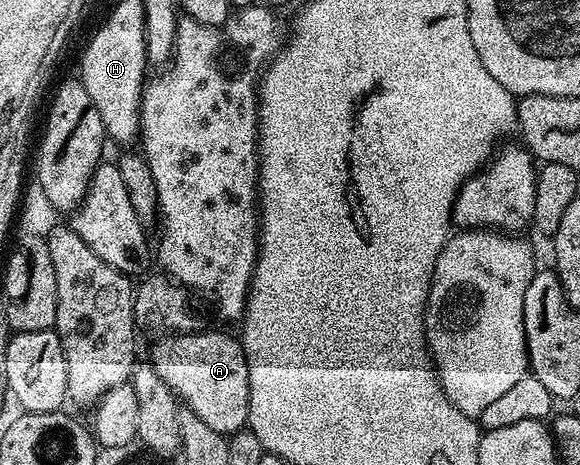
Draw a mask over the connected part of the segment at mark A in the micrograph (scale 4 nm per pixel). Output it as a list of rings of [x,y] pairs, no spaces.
[[[205,331],[202,335],[169,335],[153,347],[151,362],[155,373],[172,389],[174,395],[188,410],[195,413],[215,433],[226,437],[242,430],[249,421],[249,370],[240,338],[224,335],[221,331]]]

